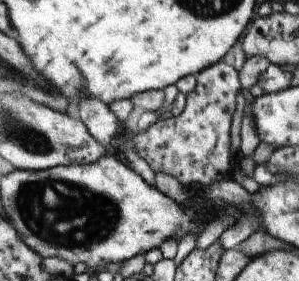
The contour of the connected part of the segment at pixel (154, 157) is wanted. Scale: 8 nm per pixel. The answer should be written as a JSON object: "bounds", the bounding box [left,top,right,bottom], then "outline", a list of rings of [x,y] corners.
{"bounds":[128,61,241,188],"outline":[[[222,61],[215,62],[212,66],[195,75],[196,86],[185,95],[184,109],[176,116],[158,119],[156,123],[148,126],[144,131],[132,132],[128,139],[137,155],[142,158],[152,172],[162,172],[173,176],[184,187],[190,188],[194,183],[205,187],[209,183],[223,179],[232,180],[232,171],[236,161],[230,154],[230,124],[236,107],[236,94],[241,87],[237,71]]]}

